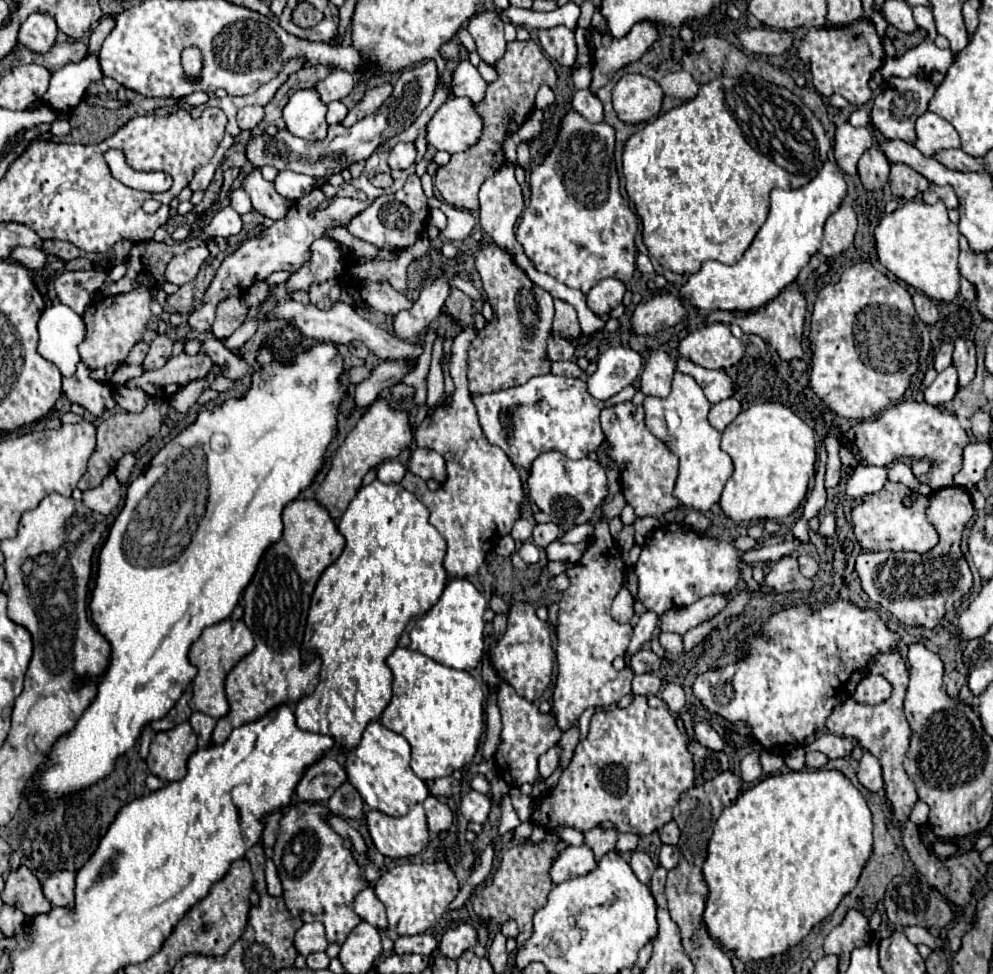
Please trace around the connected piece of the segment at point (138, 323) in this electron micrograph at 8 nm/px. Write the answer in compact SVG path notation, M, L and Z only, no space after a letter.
M140 285L138 289L114 297L100 297L86 310L83 320L86 326L82 363L88 369L106 367L110 363L124 363L128 351L142 339L146 323L152 317L152 285Z

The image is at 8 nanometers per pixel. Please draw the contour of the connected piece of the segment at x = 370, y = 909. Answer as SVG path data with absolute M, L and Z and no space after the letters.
M366 887L366 889L362 889L356 895L356 899L354 899L354 913L360 919L364 919L370 925L374 925L374 927L386 927L388 925L386 923L386 909L378 901L378 897L376 897L372 887Z

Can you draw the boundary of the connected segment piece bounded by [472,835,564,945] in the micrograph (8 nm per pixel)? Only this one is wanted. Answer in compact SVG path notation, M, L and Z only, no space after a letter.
M548 835L540 843L522 843L504 853L504 859L500 861L500 867L494 873L494 879L490 885L486 885L472 901L474 913L484 919L492 921L496 925L502 925L508 919L514 919L518 923L518 945L522 945L532 935L532 917L538 909L546 905L546 897L552 891L552 881L548 875L548 869L554 861L554 857L562 851L560 839L554 835Z

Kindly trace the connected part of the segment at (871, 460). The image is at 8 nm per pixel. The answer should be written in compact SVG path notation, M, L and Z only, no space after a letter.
M902 401L878 415L878 419L868 419L858 425L854 425L850 431L846 431L840 439L854 457L864 465L876 465L876 467L888 467L890 463L898 459L928 459L932 463L932 491L944 489L954 485L954 475L962 469L962 451L970 443L970 435L964 431L960 421L954 413L948 413L940 405L930 405L926 401Z

